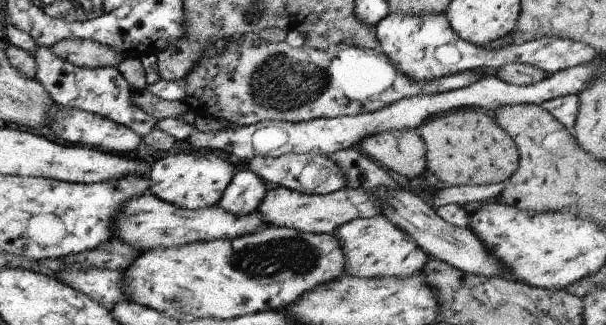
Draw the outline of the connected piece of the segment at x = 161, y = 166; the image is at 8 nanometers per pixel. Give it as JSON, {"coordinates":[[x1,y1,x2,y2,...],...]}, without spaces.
{"coordinates":[[175,153,158,159,149,171,150,193,182,209,197,210,218,205,225,189,231,184,239,165,220,153,205,155]]}

